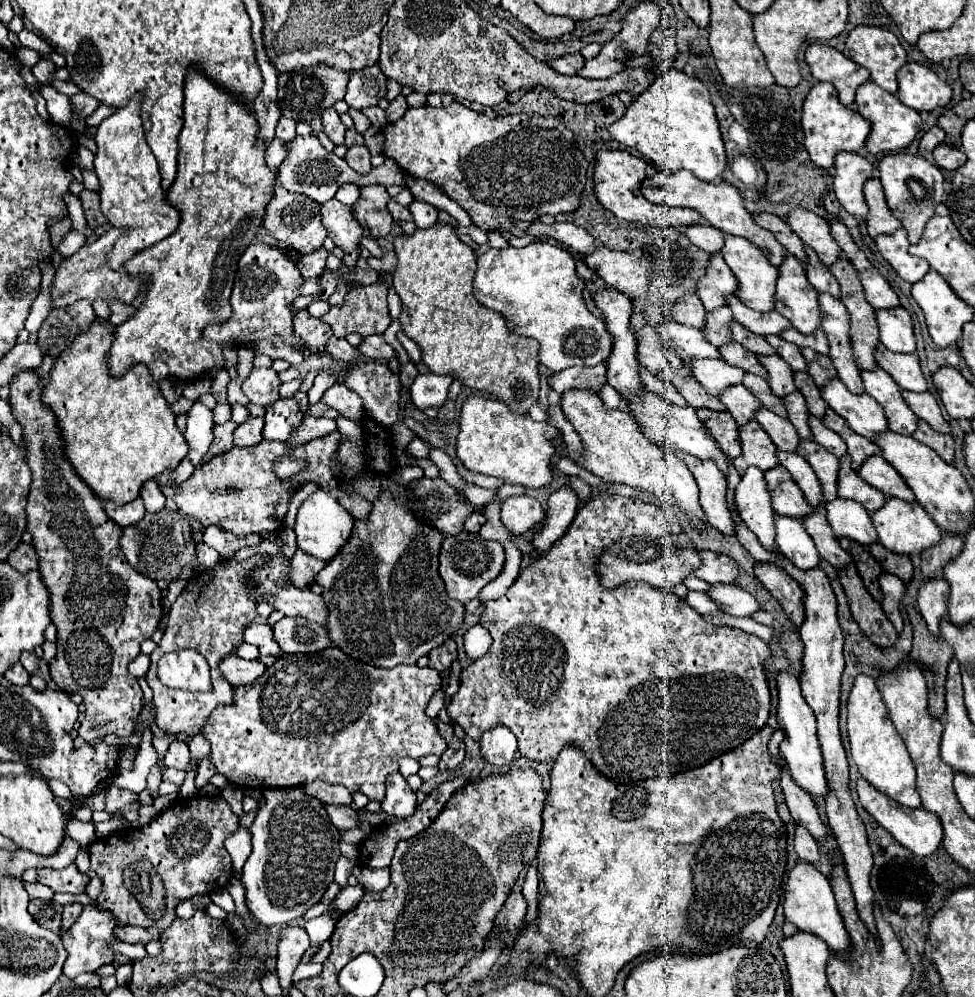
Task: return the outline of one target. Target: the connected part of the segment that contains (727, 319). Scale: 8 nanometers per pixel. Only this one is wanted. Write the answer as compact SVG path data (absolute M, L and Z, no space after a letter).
M717 307L713 313L707 313L705 319L705 327L703 327L703 335L709 343L713 343L715 347L721 347L723 343L731 341L731 331L729 331L729 323L731 323L731 311L729 307Z

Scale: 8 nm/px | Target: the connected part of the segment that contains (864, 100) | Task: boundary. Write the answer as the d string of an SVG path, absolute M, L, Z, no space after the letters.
M867 81L857 89L855 105L857 105L857 113L861 113L861 117L865 117L871 123L871 133L867 135L867 143L865 143L865 149L869 153L899 151L899 149L907 147L915 139L917 131L921 129L919 113L909 109L909 107L905 107L895 95L883 91L873 81Z

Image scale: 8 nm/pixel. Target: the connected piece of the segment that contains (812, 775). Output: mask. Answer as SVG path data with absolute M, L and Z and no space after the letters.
M777 671L777 693L779 693L779 705L777 705L777 723L779 729L785 733L779 749L783 759L789 765L791 777L797 781L799 787L803 787L807 793L813 797L823 799L827 795L827 781L825 781L825 767L823 767L823 755L821 747L817 741L817 731L815 731L815 715L811 707L805 703L801 695L801 685L795 675L789 671Z

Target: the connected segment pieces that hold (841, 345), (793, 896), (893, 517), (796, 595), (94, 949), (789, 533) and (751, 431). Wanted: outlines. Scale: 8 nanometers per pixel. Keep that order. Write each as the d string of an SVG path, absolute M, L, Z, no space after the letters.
M819 293L819 307L821 307L821 329L829 339L829 359L837 369L839 379L851 393L863 393L863 383L859 375L859 367L851 353L849 341L849 313L845 313L845 305L833 297Z
M801 859L795 863L795 867L789 871L789 877L785 883L783 907L785 907L785 917L791 923L795 923L801 931L809 931L809 933L819 935L831 947L831 951L835 951L837 955L843 955L843 951L849 949L849 935L845 931L843 919L839 915L829 879L815 865L805 863Z
M889 497L885 501L885 505L877 511L871 513L871 521L875 525L879 543L893 551L893 553L901 553L901 555L919 555L921 551L933 547L939 539L941 539L941 531L935 525L935 521L929 517L929 513L917 503L917 501L903 501L897 497Z
M755 563L755 577L767 587L767 591L781 603L787 617L799 627L805 619L803 591L795 579L791 579L783 567L775 563Z
M85 905L77 923L73 923L73 927L63 931L63 935L61 935L63 943L65 943L65 949L69 953L69 959L65 961L65 967L63 967L63 975L73 979L79 973L97 971L101 965L111 963L113 951L109 949L107 943L115 941L115 937L113 937L115 927L117 927L117 921L115 921L115 915L111 911L103 911L103 909L95 909L91 905Z
M775 517L775 541L795 567L807 571L819 565L819 553L799 517Z
M751 419L747 425L739 427L739 441L741 441L743 451L737 459L733 459L733 465L739 471L739 475L743 475L743 471L749 465L759 467L761 471L769 471L779 465L777 455L775 455L777 447L773 445L769 435L759 427L759 423L755 419Z

